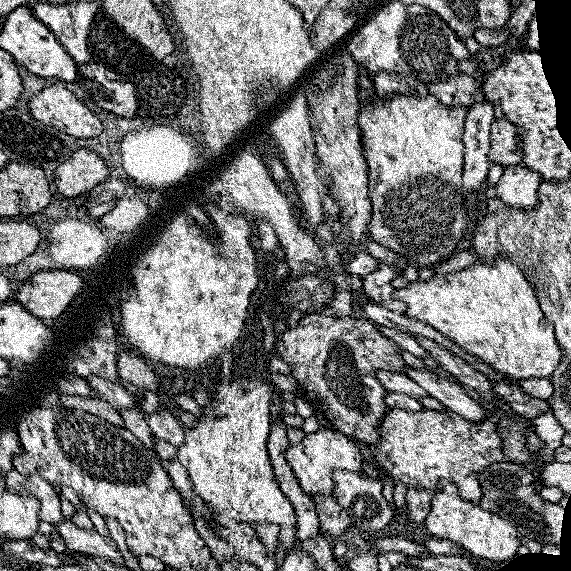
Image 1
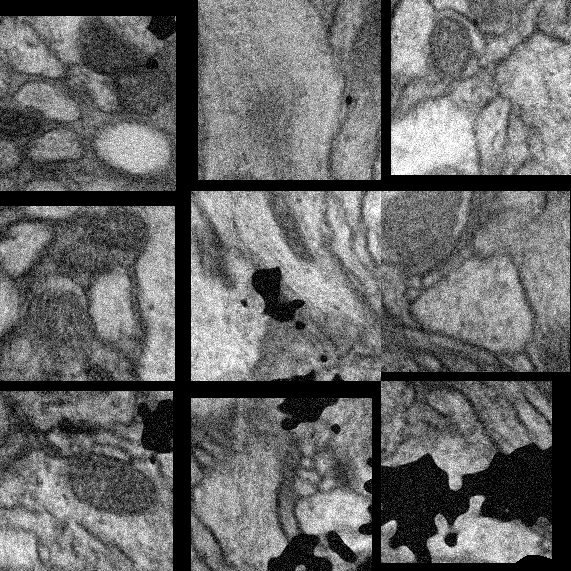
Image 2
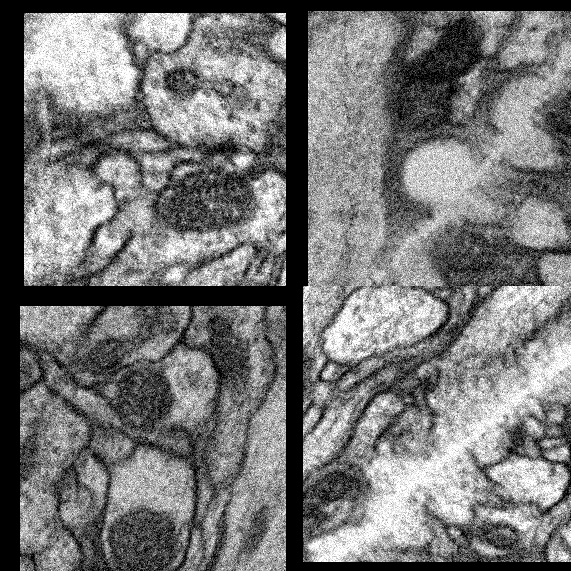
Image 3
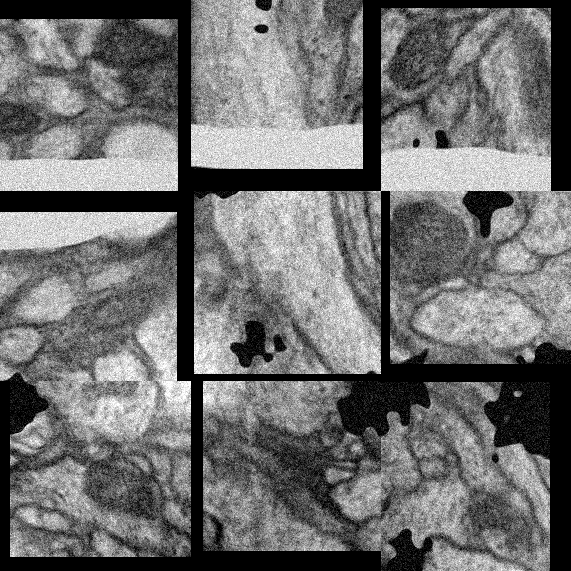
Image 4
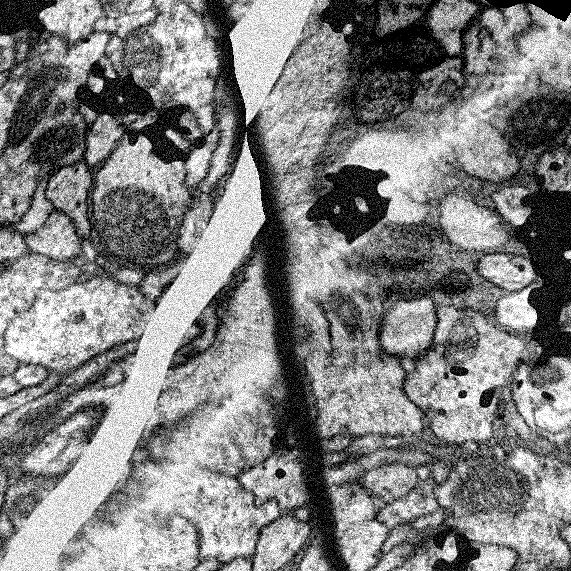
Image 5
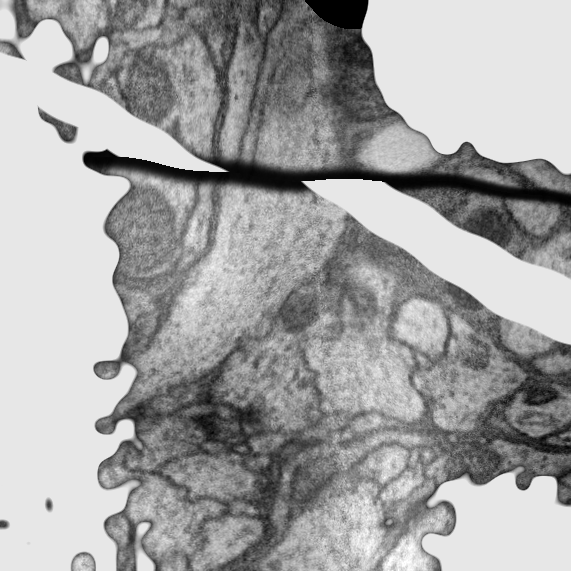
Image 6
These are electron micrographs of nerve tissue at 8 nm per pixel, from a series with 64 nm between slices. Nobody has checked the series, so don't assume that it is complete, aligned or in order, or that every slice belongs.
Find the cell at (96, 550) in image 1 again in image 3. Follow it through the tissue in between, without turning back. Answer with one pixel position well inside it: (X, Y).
(264, 272)

